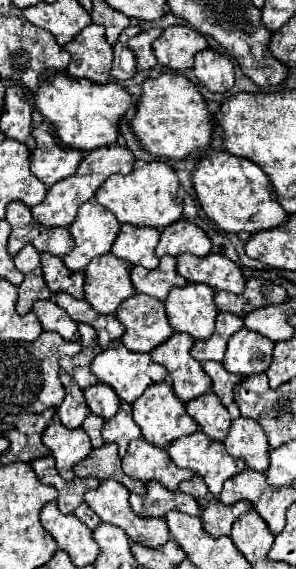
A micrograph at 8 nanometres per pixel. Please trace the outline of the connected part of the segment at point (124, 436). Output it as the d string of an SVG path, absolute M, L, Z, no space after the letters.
M121 402L121 408L119 412L105 422L105 428L103 428L103 440L105 442L115 442L119 446L119 456L123 458L125 452L127 452L127 446L131 440L137 440L141 438L141 428L135 424L133 420L133 414L131 414L131 404L127 402Z

